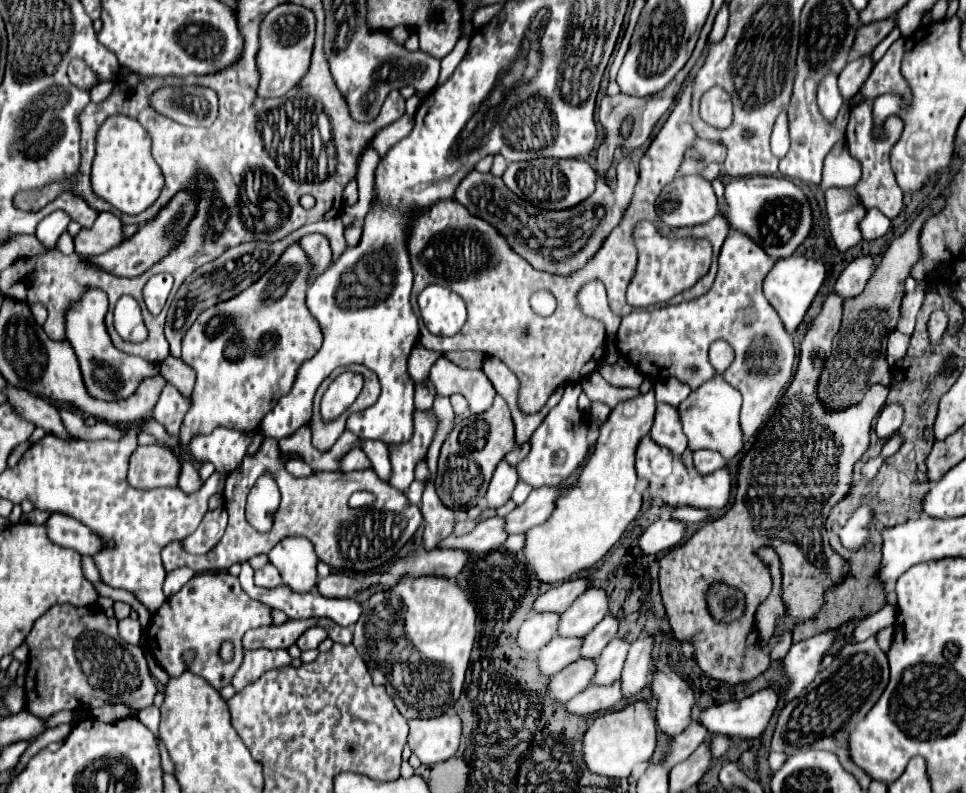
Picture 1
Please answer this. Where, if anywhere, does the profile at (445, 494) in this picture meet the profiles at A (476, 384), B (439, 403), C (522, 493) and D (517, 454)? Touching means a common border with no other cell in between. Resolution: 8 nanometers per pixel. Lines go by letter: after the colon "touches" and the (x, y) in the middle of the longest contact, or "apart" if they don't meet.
A: touches (485, 410)
B: touches (441, 448)
C: apart
D: touches (508, 451)

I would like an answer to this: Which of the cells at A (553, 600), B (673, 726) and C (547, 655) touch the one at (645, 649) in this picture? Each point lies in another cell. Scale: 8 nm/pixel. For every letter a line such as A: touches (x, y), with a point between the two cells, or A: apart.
A: apart
B: touches (650, 674)
C: apart

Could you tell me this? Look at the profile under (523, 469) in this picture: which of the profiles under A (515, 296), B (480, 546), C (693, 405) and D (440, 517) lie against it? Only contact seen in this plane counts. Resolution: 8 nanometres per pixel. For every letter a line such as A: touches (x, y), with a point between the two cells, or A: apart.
A: touches (572, 382)
B: apart
C: apart
D: apart

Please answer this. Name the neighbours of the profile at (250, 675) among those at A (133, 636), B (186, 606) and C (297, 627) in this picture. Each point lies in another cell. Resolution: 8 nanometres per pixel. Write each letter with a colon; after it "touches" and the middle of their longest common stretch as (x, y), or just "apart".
A: apart
B: touches (237, 668)
C: touches (266, 648)

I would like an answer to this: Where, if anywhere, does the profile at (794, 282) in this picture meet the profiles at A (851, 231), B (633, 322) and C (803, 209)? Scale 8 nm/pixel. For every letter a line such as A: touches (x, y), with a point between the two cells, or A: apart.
A: apart
B: touches (771, 304)
C: touches (785, 257)

